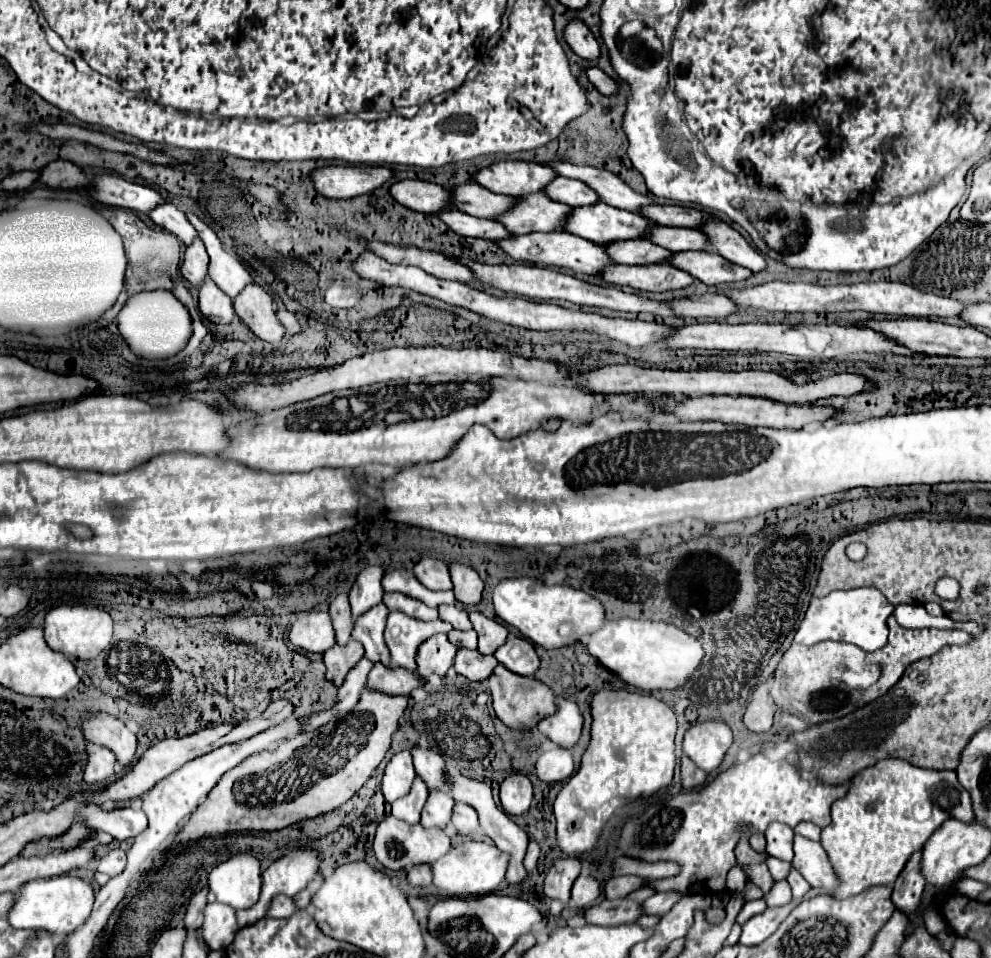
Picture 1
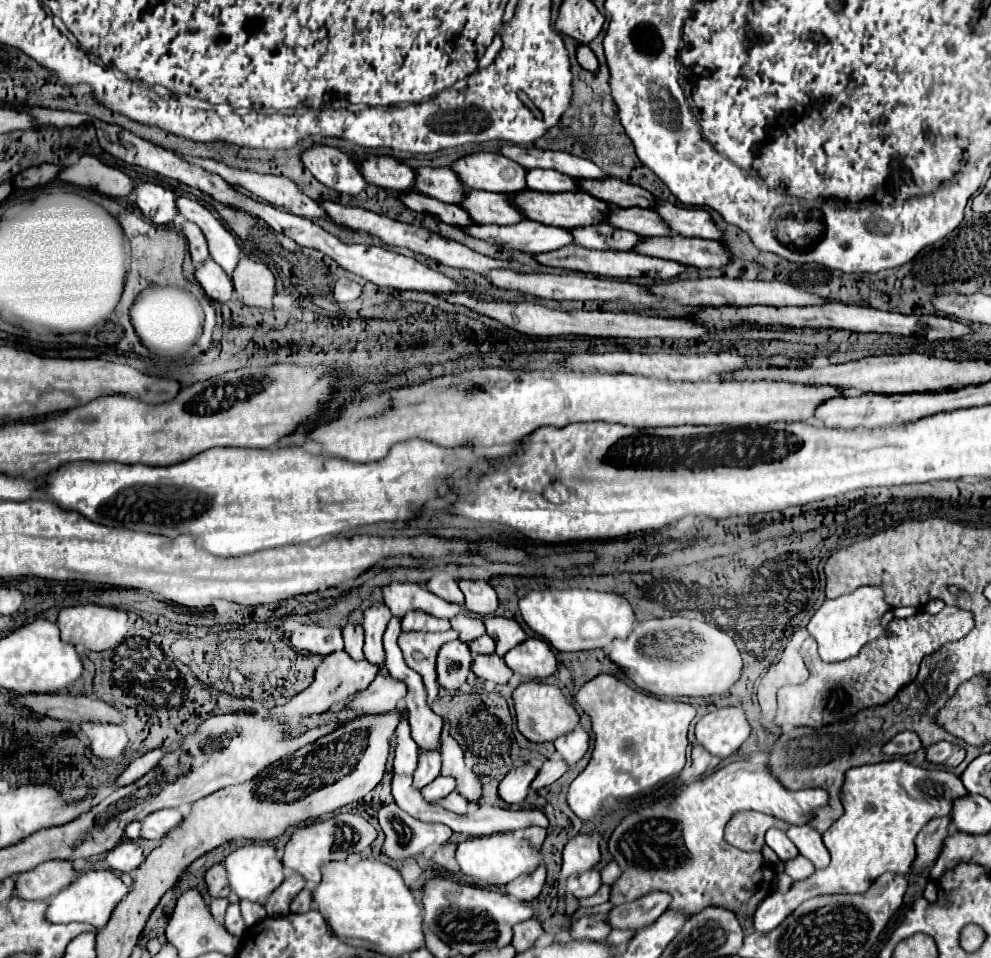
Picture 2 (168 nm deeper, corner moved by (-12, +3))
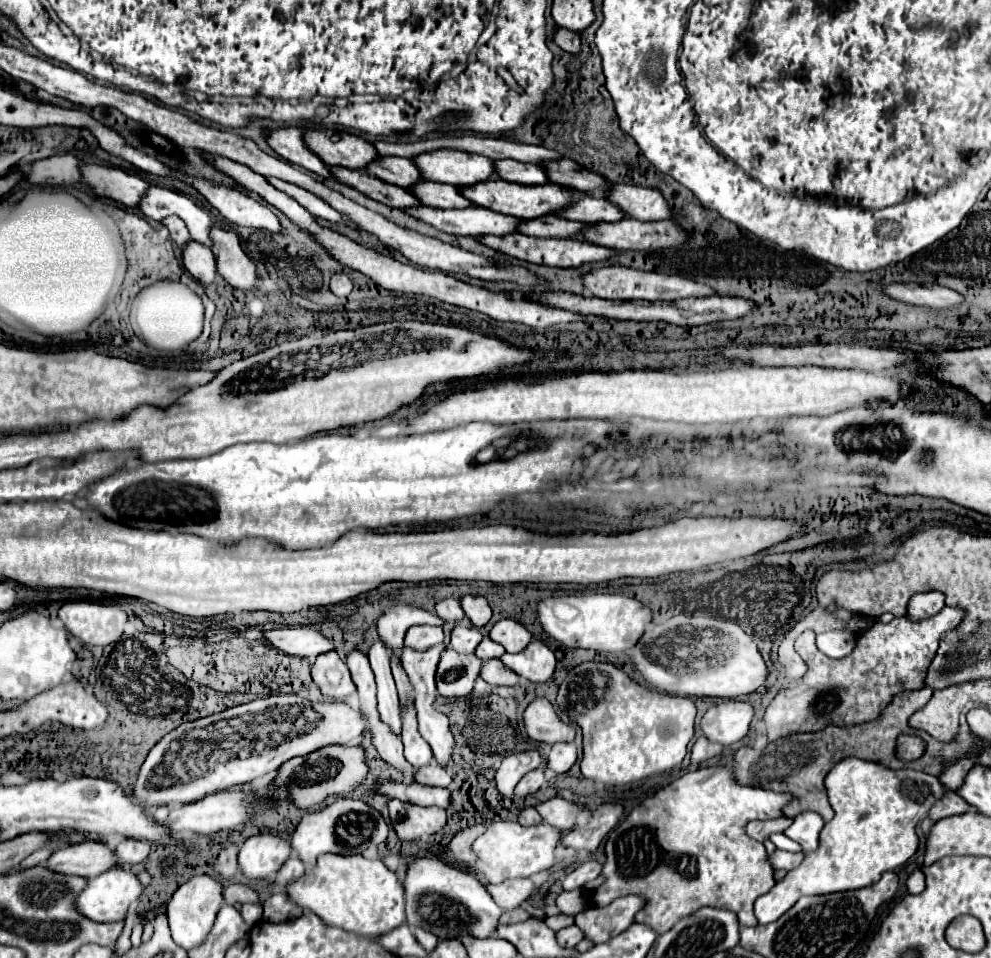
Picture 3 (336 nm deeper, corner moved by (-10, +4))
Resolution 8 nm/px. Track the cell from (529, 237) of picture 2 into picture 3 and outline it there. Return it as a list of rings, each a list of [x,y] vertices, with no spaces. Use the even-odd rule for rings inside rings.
[[[417,206],[417,210],[405,210],[415,218],[435,226],[441,232],[449,232],[455,236],[507,236],[519,230],[521,220],[505,214],[497,214],[493,210],[437,210],[431,206]]]

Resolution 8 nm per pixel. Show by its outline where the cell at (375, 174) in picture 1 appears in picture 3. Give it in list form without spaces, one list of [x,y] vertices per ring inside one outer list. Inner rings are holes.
[[[293,126],[273,130],[273,132],[269,132],[267,142],[285,162],[311,170],[323,178],[333,178],[329,166],[315,152],[311,152],[307,148],[307,144],[303,140],[303,130],[293,128]]]

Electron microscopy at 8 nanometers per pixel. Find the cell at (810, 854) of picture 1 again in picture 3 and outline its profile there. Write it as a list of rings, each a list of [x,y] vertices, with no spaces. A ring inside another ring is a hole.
[[[813,812],[799,814],[793,820],[793,824],[785,830],[785,836],[799,842],[803,852],[815,852],[819,846],[819,832],[821,832],[823,824],[825,822],[819,814],[813,814]]]

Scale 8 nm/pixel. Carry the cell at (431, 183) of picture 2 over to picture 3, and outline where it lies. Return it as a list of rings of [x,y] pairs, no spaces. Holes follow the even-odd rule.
[[[385,156],[381,158],[381,162],[377,162],[377,166],[369,166],[367,172],[371,176],[377,176],[383,182],[391,182],[405,190],[425,180],[413,160],[399,158],[399,156]]]

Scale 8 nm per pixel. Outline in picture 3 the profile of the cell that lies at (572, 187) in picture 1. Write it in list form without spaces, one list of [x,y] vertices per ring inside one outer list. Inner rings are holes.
[[[497,160],[497,174],[507,180],[507,182],[515,182],[515,184],[533,184],[533,186],[541,186],[547,184],[547,172],[543,166],[537,164],[523,164],[523,162],[515,162],[515,160]]]

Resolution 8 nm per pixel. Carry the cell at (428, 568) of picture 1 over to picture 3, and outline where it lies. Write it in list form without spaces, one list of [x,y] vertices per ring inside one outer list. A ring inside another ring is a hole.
[[[443,598],[443,600],[439,600],[437,606],[435,606],[435,612],[445,622],[459,622],[465,616],[463,608],[459,604],[459,598]]]

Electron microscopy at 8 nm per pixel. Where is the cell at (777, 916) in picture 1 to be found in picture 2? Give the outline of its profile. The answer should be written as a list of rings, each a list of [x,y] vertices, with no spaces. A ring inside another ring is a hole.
[[[893,759],[893,761],[883,761],[875,765],[863,765],[847,771],[845,783],[843,783],[843,809],[845,813],[823,833],[825,847],[831,853],[831,863],[825,869],[815,869],[811,879],[801,879],[791,885],[789,891],[785,893],[771,893],[755,911],[755,929],[759,933],[769,933],[775,929],[787,915],[791,915],[803,901],[825,895],[825,893],[865,893],[871,883],[891,871],[891,873],[901,873],[905,875],[915,861],[915,837],[921,831],[921,827],[933,819],[933,817],[943,817],[951,811],[953,799],[963,797],[967,789],[963,787],[961,779],[953,773],[941,771],[941,769],[921,769],[917,765],[911,765],[903,759]]]

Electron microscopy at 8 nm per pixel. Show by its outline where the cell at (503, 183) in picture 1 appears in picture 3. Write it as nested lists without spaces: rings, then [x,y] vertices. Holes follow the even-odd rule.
[[[451,148],[425,152],[413,162],[425,170],[425,180],[453,186],[475,186],[491,180],[495,174],[495,162],[491,162],[491,158]]]

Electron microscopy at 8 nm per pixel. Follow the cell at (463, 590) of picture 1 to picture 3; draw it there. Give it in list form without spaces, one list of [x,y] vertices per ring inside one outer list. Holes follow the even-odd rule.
[[[465,594],[461,598],[461,606],[465,616],[471,620],[473,626],[483,628],[489,620],[491,620],[491,606],[487,602],[485,596],[473,596],[473,594]]]

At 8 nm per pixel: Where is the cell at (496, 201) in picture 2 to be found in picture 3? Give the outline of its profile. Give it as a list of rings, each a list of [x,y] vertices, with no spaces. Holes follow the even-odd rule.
[[[425,182],[425,186],[419,186],[411,190],[413,194],[417,194],[417,198],[421,198],[421,202],[425,206],[433,206],[433,208],[471,208],[477,206],[471,200],[467,200],[461,190],[457,186],[451,184],[439,184],[439,182]]]

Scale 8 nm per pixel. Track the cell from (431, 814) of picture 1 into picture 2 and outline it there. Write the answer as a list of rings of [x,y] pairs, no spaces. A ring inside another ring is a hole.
[[[439,775],[427,787],[423,787],[421,795],[425,797],[425,801],[435,801],[435,799],[441,799],[441,797],[449,795],[453,789],[455,789],[455,779]]]

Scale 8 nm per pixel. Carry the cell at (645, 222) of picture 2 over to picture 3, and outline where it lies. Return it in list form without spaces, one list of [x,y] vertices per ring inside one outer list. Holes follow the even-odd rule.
[[[585,194],[577,200],[577,206],[573,206],[573,210],[565,210],[565,214],[561,214],[561,218],[597,224],[597,222],[619,222],[629,216],[619,206],[609,202],[607,198]]]

